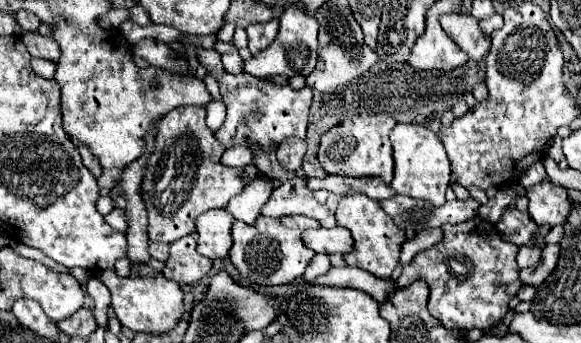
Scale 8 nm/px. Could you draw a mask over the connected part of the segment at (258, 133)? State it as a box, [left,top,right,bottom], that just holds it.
[197,50,313,150]

